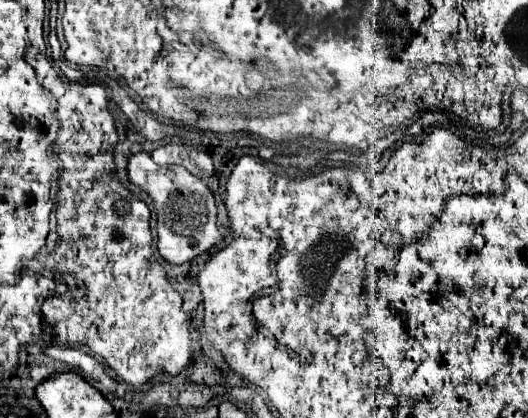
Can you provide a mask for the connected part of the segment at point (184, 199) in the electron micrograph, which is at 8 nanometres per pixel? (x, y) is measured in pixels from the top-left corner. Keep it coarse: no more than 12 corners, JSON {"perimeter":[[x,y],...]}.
{"perimeter":[[148,153],[130,157],[130,183],[158,217],[158,253],[182,265],[222,241],[214,195]]}

